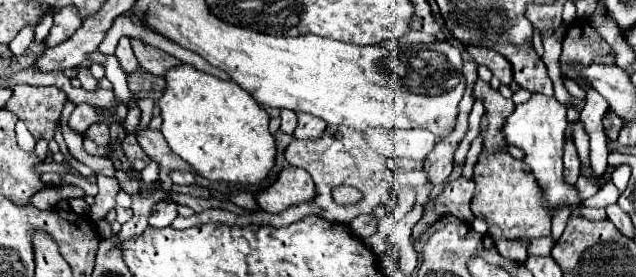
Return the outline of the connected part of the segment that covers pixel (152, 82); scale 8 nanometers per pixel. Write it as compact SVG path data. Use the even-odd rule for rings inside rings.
M138 66L138 70L134 70L134 74L128 74L128 88L132 92L140 92L140 90L164 90L166 88L166 80L164 78L156 78L156 76L148 74L146 70L142 70Z

